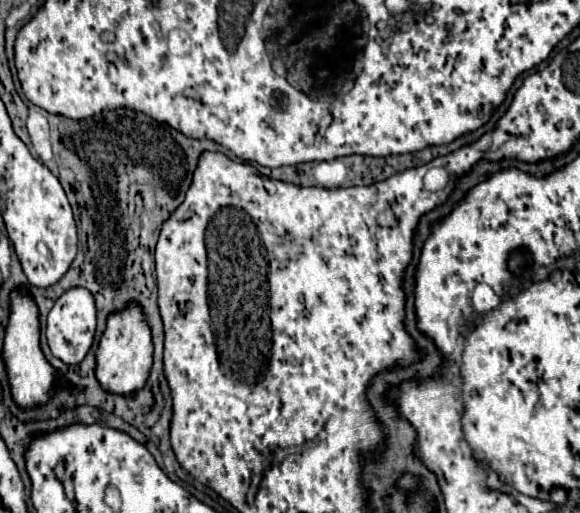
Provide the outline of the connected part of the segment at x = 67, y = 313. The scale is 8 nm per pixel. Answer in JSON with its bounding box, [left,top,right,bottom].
[47,289,95,365]

